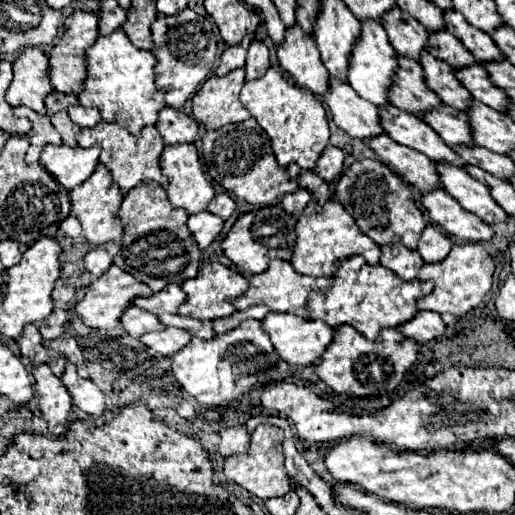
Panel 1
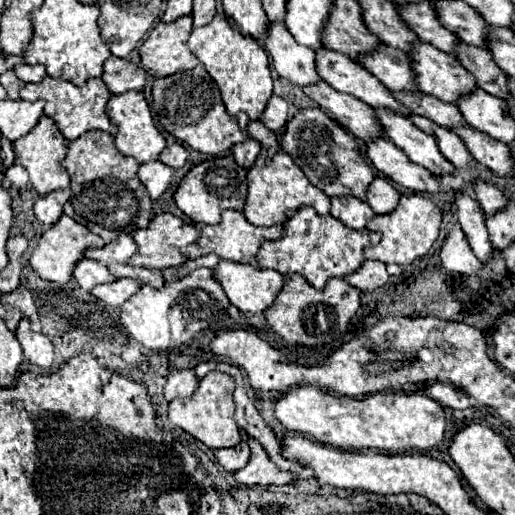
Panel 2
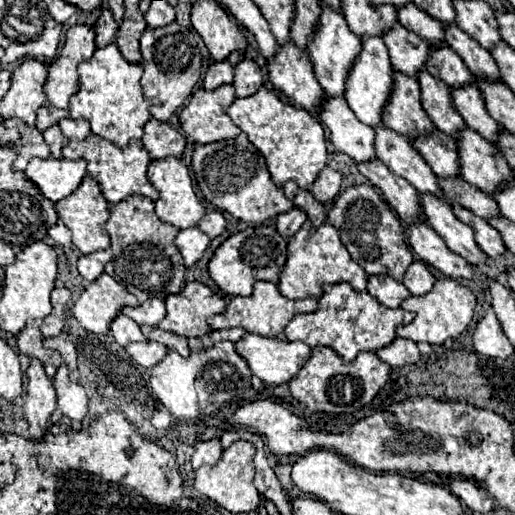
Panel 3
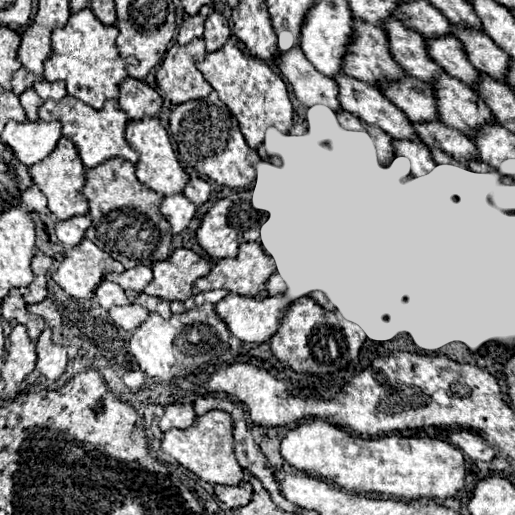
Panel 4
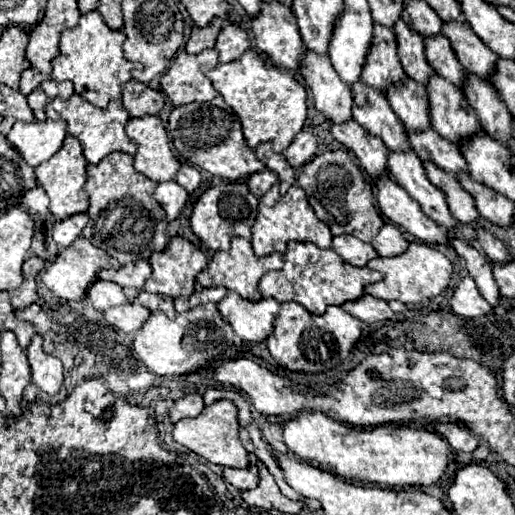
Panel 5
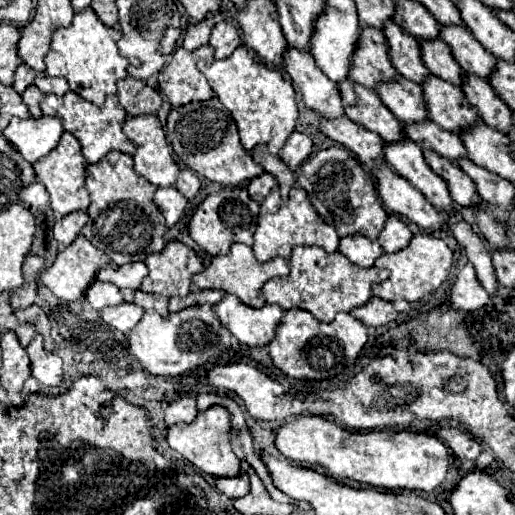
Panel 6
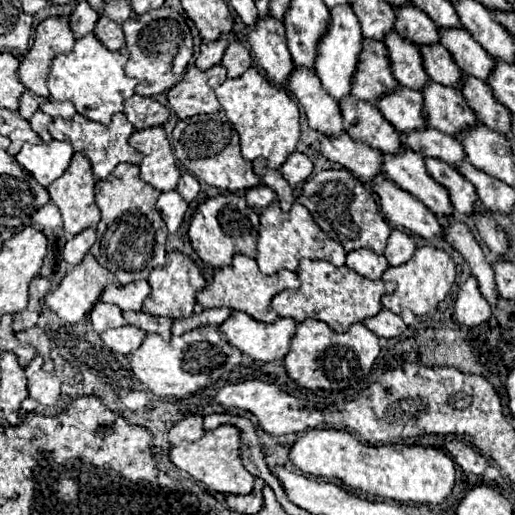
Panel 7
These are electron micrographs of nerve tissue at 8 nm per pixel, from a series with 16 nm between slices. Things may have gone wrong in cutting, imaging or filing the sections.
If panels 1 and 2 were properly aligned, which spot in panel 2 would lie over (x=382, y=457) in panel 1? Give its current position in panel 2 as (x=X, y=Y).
(x=326, y=405)

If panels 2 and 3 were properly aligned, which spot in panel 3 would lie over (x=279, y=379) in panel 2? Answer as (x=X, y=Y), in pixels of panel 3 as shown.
(x=298, y=443)

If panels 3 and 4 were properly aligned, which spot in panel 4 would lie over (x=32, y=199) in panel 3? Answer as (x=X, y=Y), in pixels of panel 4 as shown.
(x=7, y=163)

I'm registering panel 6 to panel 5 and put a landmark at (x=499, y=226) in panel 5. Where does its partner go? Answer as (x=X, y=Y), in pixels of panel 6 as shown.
(x=500, y=210)

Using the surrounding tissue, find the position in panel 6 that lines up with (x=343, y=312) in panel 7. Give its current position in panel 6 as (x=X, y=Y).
(x=329, y=302)

